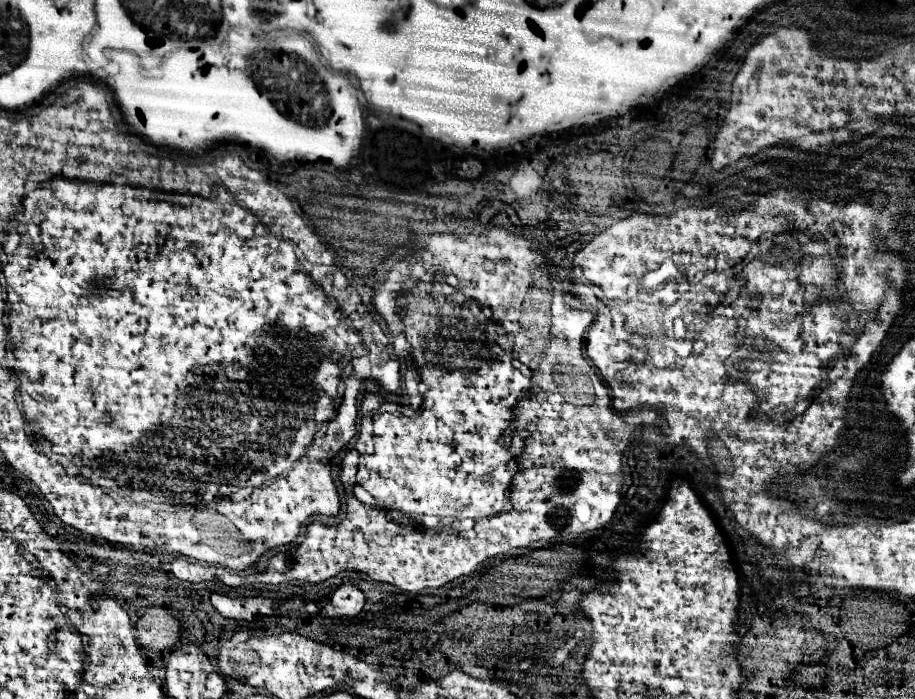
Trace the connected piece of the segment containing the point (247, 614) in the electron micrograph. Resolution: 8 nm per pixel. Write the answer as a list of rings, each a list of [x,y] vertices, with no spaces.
[[[212,593],[210,601],[214,605],[214,609],[228,617],[228,619],[244,619],[244,621],[252,621],[258,615],[272,615],[276,613],[280,601],[276,599],[264,599],[264,597],[250,597],[250,599],[230,599],[226,595],[220,593]]]

